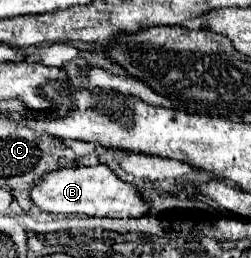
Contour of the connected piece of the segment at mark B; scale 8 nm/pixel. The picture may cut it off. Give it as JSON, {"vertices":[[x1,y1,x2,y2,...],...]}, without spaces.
{"vertices":[[106,164,96,166,78,166,78,168,62,168,44,174,30,190,32,202,44,210,54,214,86,214,86,216,99,218,138,218,148,210,146,200,140,192,122,182]]}

